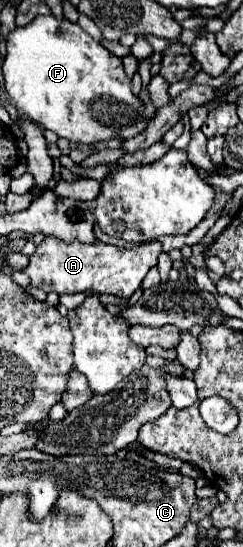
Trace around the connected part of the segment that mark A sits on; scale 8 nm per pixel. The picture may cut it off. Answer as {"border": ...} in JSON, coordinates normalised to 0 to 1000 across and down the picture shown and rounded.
{"border":[[[189,435],[148,461],[123,468],[115,486],[91,494],[123,508],[123,523],[239,537],[469,537],[469,541],[543,541],[601,497],[642,486],[650,464],[667,461],[667,446],[626,439],[560,453],[477,453],[453,446],[387,442],[387,446],[329,446],[329,442],[247,442],[230,435]]]}

